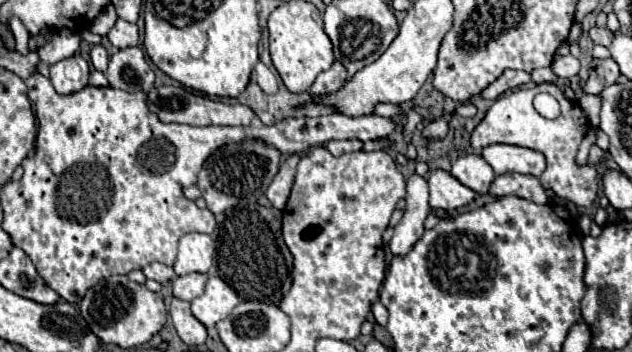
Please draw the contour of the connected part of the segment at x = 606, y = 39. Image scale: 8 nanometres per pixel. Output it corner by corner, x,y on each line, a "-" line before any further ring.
593,27
593,29
589,31
589,37
593,39
595,45
609,47
611,41
613,41
613,37
615,37
615,33
611,33
607,27

